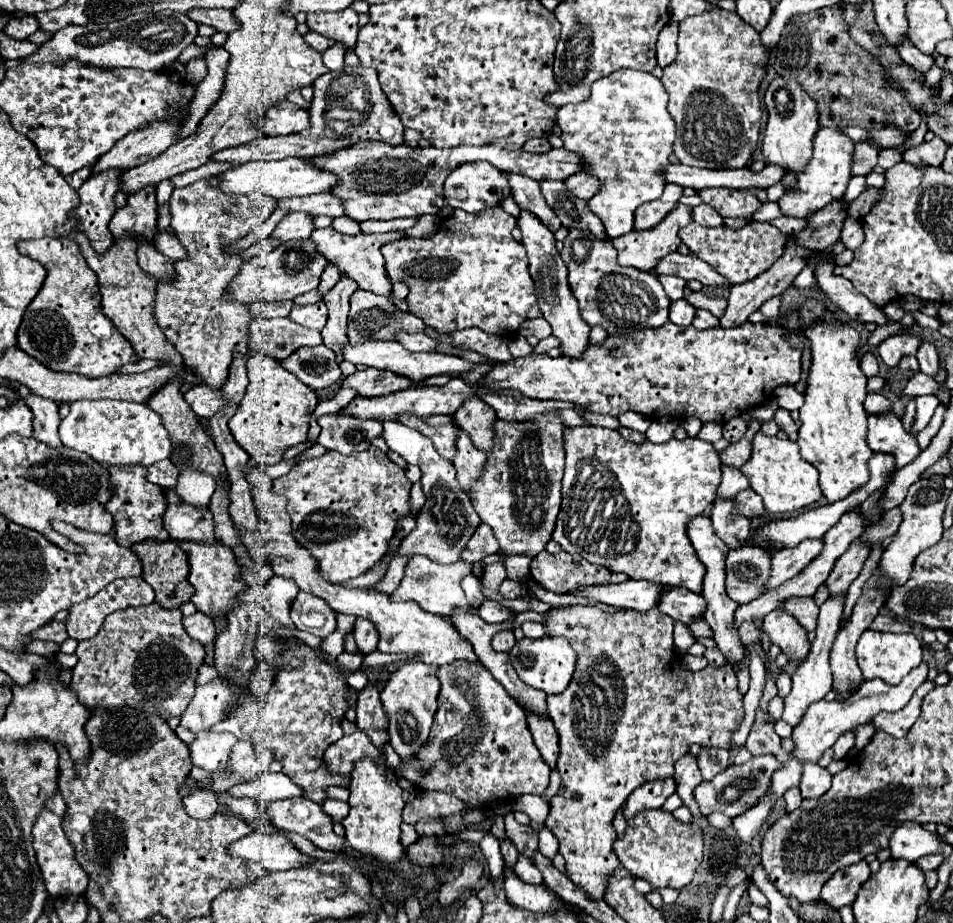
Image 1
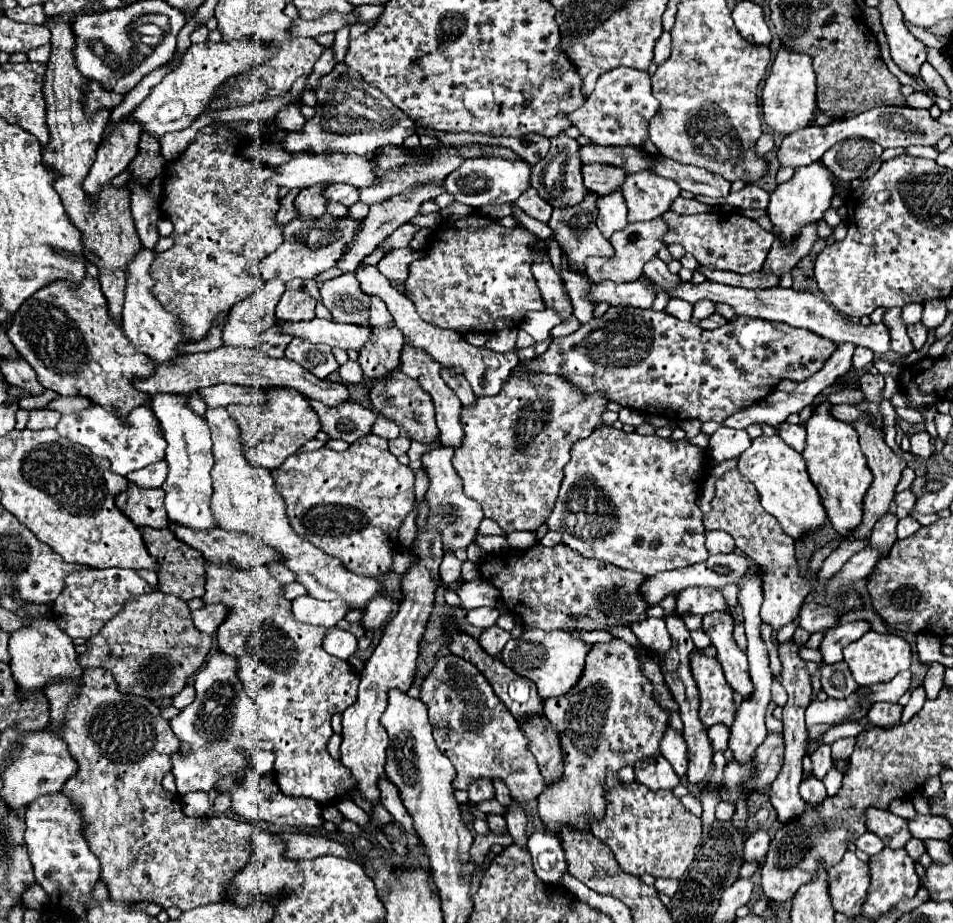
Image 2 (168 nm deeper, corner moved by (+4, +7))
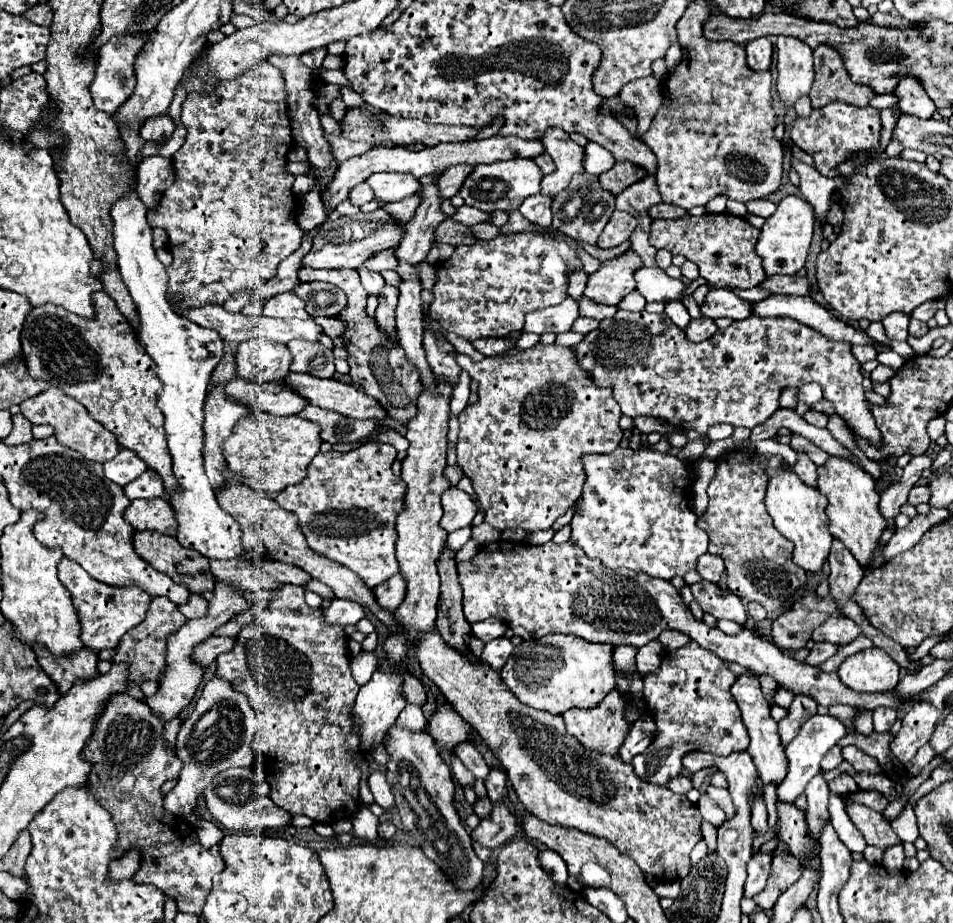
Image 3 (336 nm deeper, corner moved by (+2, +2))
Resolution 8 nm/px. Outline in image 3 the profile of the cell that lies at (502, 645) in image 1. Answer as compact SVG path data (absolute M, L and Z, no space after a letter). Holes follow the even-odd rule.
M506 636L494 638L494 640L490 640L490 642L484 646L480 660L486 662L488 666L492 666L494 670L500 670L502 664L506 662L506 658L510 656L512 648L514 648L514 646L512 646L512 642L510 642Z

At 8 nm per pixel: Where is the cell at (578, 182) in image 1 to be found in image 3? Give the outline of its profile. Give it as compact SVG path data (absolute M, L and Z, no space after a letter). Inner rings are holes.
M616 162L610 170L602 172L598 176L598 182L600 182L600 188L612 192L614 196L618 196L624 188L628 188L630 184L642 180L646 176L646 172L630 162Z

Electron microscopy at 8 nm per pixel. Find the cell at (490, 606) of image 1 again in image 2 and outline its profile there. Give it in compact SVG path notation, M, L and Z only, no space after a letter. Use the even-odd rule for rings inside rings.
M480 607L480 609L468 611L466 619L468 619L470 625L474 625L474 627L478 627L478 629L488 629L488 627L492 627L492 625L496 623L498 615L500 615L498 609L492 609L492 607Z

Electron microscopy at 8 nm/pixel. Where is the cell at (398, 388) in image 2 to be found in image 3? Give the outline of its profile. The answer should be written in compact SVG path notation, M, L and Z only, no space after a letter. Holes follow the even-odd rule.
M300 268L298 278L302 282L322 280L332 282L338 288L342 288L348 296L348 308L342 312L342 320L348 322L348 330L344 332L344 338L348 338L348 364L350 364L350 378L356 386L360 386L368 396L380 402L380 406L386 410L386 414L400 422L408 424L418 414L418 396L422 394L422 384L418 380L418 372L414 372L414 366L406 360L400 346L396 346L392 340L386 338L386 334L378 332L376 320L366 314L366 290L360 284L360 276L356 270L312 270L312 268Z

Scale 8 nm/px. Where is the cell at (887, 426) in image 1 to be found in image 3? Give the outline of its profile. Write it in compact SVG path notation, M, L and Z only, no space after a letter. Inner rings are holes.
M808 410L806 412L806 416L804 416L804 420L806 422L810 422L810 424L814 424L814 426L818 426L818 428L826 428L826 424L828 424L828 414L824 414L824 412L816 412L816 410Z

